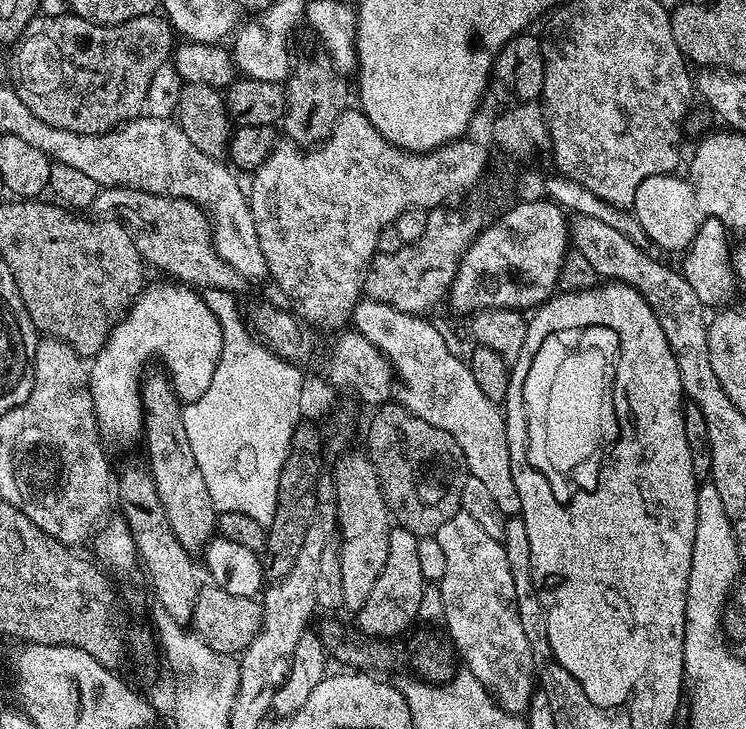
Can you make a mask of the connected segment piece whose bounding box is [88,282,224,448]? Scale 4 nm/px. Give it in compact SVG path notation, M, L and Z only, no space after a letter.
M180 282L156 284L145 287L137 296L131 308L125 312L121 320L112 325L108 341L102 346L97 356L91 357L88 385L92 395L92 413L96 415L96 424L100 435L109 445L117 444L120 448L128 448L131 444L139 445L144 435L144 401L142 399L142 377L145 375L148 363L157 356L164 365L163 371L171 380L176 395L181 401L191 402L202 398L206 390L210 390L210 382L214 378L214 370L220 361L224 339L222 328L211 303L204 300L195 287L185 286Z

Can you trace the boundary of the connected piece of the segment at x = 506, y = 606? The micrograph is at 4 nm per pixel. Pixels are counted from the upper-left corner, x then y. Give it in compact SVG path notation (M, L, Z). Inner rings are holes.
M463 510L438 529L434 539L442 546L446 557L446 574L438 582L444 607L442 624L448 627L447 635L463 667L482 682L484 689L505 711L527 713L534 700L534 649L526 642L522 622L518 622L514 574L510 574L503 543L490 538L490 534Z

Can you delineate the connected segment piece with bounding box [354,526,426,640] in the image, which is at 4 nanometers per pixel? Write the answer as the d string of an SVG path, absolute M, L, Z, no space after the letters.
M399 526L390 527L390 550L386 554L386 566L366 598L366 606L355 613L354 624L365 636L374 636L382 640L392 640L400 636L412 623L417 623L422 594L426 581L422 574L422 562L418 562L418 538L410 530Z

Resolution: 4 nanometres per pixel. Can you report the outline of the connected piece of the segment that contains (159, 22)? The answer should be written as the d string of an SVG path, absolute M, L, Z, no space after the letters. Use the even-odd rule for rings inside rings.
M44 12L30 20L11 49L10 84L45 124L83 136L99 136L145 111L150 82L158 68L171 59L174 38L172 25L155 13L106 26L71 12Z

